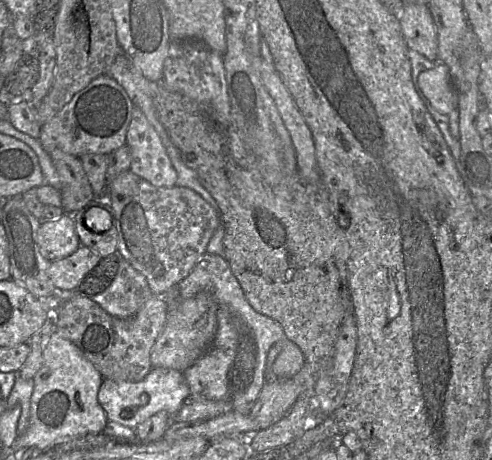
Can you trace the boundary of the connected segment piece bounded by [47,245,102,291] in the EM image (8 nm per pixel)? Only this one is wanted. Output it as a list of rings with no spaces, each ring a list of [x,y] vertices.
[[[81,245],[70,256],[51,261],[47,273],[56,290],[76,291],[82,279],[101,259],[99,254]]]

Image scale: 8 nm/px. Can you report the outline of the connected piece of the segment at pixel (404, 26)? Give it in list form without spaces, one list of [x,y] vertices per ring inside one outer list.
[[[405,4],[398,20],[408,48],[437,60],[438,35],[428,5]]]

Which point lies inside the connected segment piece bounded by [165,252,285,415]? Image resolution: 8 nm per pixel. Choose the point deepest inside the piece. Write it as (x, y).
(233, 369)

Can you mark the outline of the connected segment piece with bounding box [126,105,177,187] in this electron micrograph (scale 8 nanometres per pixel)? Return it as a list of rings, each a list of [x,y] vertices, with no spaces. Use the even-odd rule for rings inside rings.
[[[135,106],[126,133],[130,149],[129,170],[156,187],[176,186],[177,172],[155,128]]]

